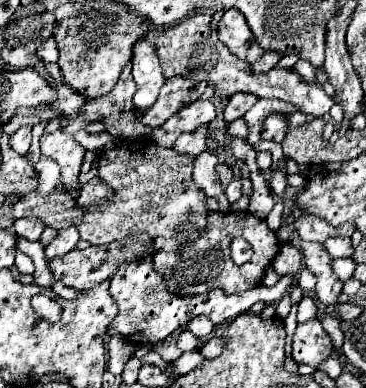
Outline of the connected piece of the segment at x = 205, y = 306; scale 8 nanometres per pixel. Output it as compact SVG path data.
M152 257L134 259L134 261L122 261L112 281L122 281L116 287L110 287L110 295L114 297L118 305L118 315L110 323L112 335L122 335L130 339L136 345L156 345L166 341L180 325L192 321L198 315L206 315L216 325L226 323L230 319L236 319L240 313L248 311L256 301L264 301L266 305L278 303L286 293L290 293L294 285L294 277L284 275L278 285L266 287L260 285L256 289L250 289L242 295L226 295L222 289L212 289L206 295L192 295L192 297L180 297L168 291L166 279L154 271Z

